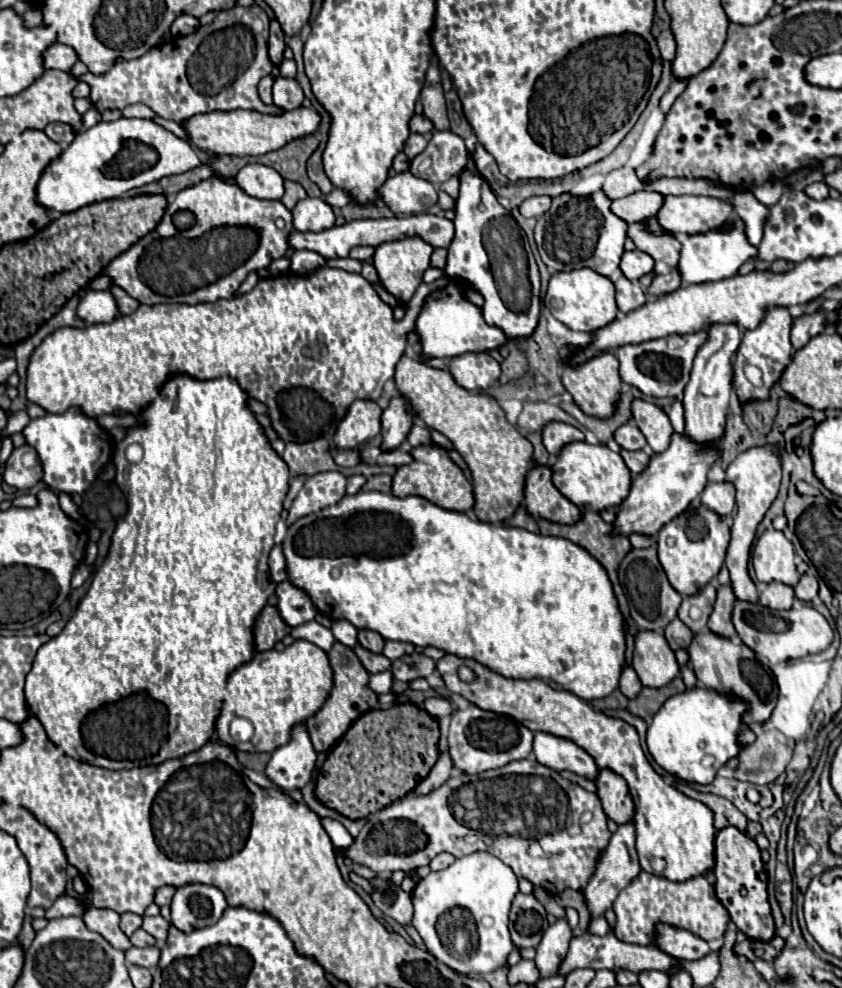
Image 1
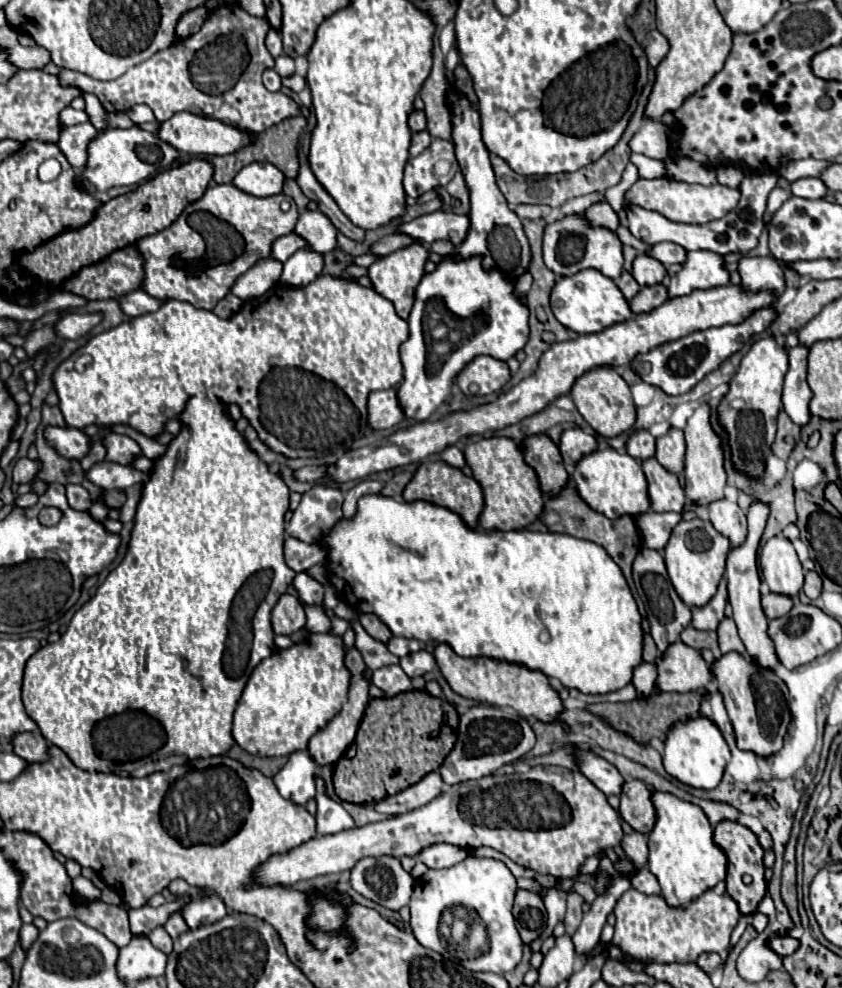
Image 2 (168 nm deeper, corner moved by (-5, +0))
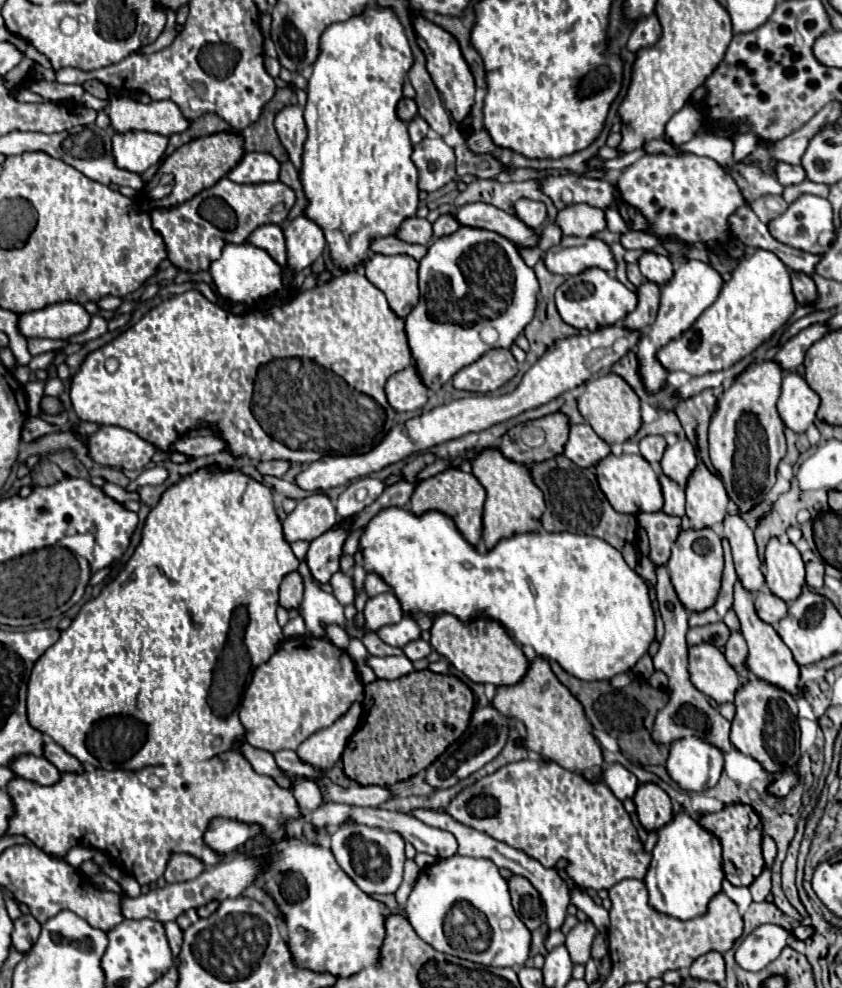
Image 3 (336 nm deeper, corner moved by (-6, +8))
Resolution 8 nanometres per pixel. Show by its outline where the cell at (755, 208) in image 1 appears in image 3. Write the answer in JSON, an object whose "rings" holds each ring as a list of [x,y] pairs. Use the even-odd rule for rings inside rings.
{"rings":[[[734,239],[730,243],[734,245],[728,249],[728,255],[738,261],[732,271],[732,279],[724,283],[720,299],[716,299],[716,303],[712,303],[712,307],[708,307],[708,311],[704,311],[688,331],[684,331],[678,339],[672,339],[656,353],[656,359],[666,371],[684,371],[698,377],[710,371],[728,369],[770,339],[774,331],[780,329],[796,311],[798,303],[790,287],[788,267],[770,251],[756,249],[754,255],[746,257],[740,241]],[[716,343],[722,345],[722,355],[714,359],[710,355],[710,347]]]}

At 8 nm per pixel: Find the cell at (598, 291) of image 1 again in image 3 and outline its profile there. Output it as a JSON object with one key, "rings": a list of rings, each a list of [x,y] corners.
{"rings":[[[590,267],[578,275],[566,277],[566,281],[556,289],[558,313],[568,325],[576,329],[594,331],[600,325],[620,323],[636,307],[636,303],[638,299],[634,291],[630,291],[624,283],[620,283],[616,277],[608,275],[604,269],[598,267]]]}

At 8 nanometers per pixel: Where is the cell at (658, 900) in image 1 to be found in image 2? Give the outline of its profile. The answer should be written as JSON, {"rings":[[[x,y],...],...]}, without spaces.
{"rings":[[[627,889],[617,899],[613,913],[617,917],[617,923],[615,923],[615,933],[611,943],[623,951],[625,965],[631,971],[643,971],[647,963],[695,963],[701,953],[711,953],[711,951],[723,953],[729,949],[729,937],[741,917],[737,903],[727,893],[717,895],[713,889],[705,891],[699,899],[695,899],[685,909],[669,907],[661,895],[643,895],[635,889]]]}

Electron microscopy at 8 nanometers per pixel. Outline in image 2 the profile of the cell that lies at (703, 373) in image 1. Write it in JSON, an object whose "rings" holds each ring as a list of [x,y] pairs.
{"rings":[[[699,405],[687,421],[685,427],[687,455],[685,455],[685,497],[695,505],[709,505],[715,499],[723,499],[725,489],[725,469],[723,469],[723,451],[721,441],[713,433],[709,423],[709,407]]]}

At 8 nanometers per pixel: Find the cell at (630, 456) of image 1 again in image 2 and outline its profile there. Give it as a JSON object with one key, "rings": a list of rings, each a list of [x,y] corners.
{"rings":[[[655,457],[641,463],[645,477],[649,481],[649,497],[651,509],[657,513],[663,511],[683,511],[685,507],[685,493],[679,485],[679,479],[665,471]]]}

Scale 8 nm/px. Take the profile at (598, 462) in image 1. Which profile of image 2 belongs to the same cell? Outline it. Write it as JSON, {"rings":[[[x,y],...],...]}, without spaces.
{"rings":[[[597,449],[585,455],[573,473],[573,481],[577,485],[579,495],[587,501],[589,507],[607,515],[609,519],[617,519],[623,515],[641,515],[651,509],[651,501],[647,495],[647,479],[643,467],[631,455],[621,455],[615,449]]]}

